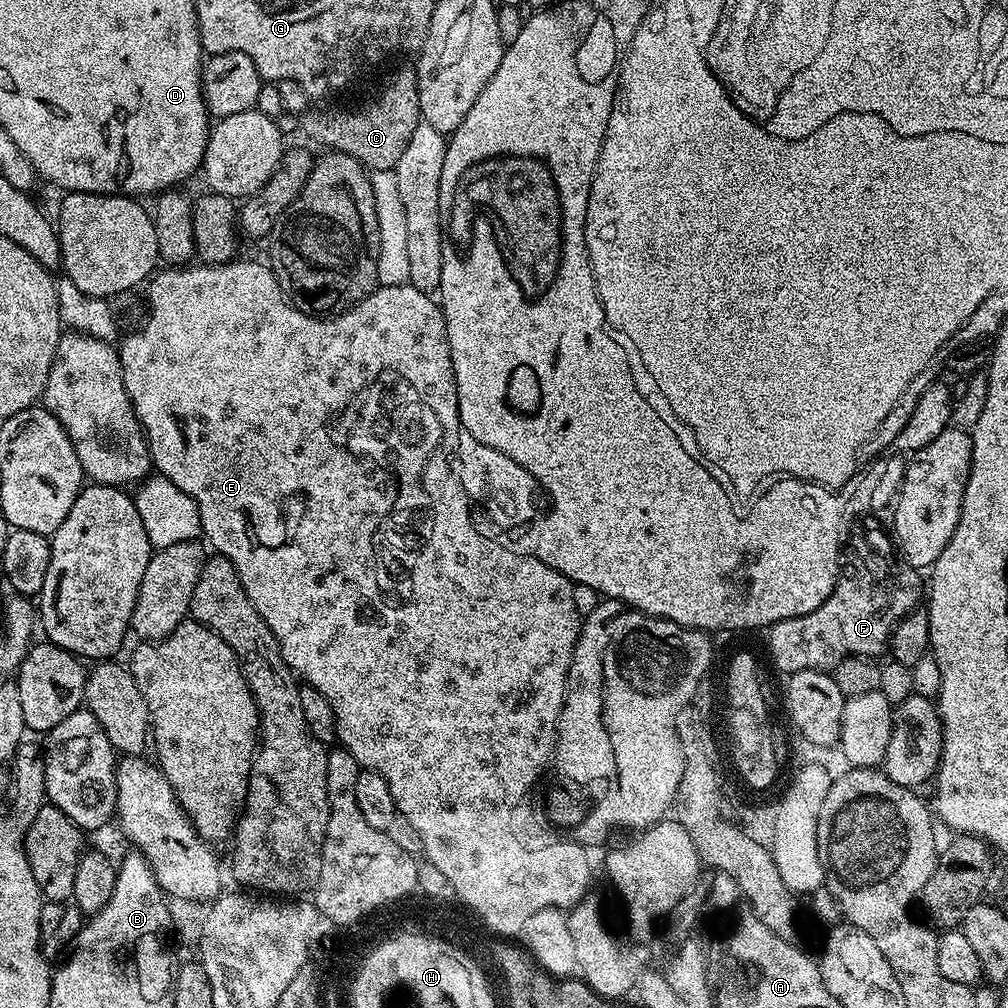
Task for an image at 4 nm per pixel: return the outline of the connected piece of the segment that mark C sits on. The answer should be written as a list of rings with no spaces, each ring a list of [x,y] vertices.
[[[412,66],[398,69],[392,81],[377,94],[376,100],[370,101],[365,108],[356,108],[353,112],[309,110],[298,120],[310,139],[325,144],[325,149],[345,152],[372,172],[390,172],[395,169],[398,158],[402,158],[402,150],[406,150],[406,142],[410,142],[421,122],[416,68]]]

